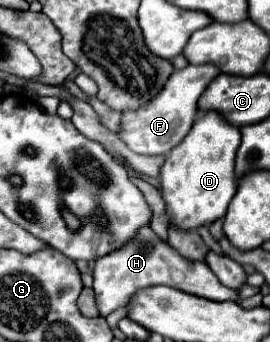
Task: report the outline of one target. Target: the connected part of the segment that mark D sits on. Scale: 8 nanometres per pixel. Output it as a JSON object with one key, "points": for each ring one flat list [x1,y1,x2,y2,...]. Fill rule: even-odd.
{"points":[[202,110,188,132,188,136,172,152,166,154,166,162,160,172,162,198,168,204,170,224,182,230,192,230,204,224,220,220,232,196,236,194,238,180,234,172,234,158,240,146,240,128,228,124,218,112]]}

